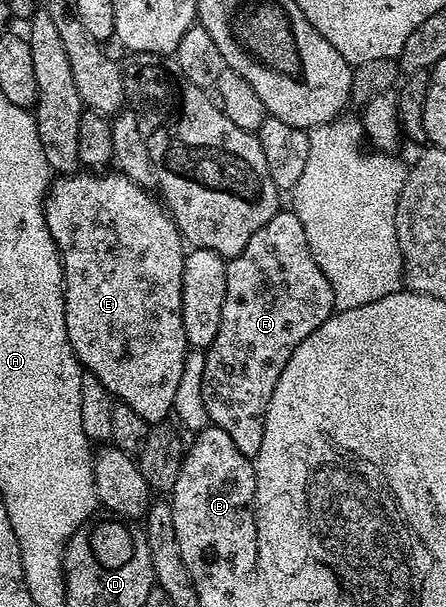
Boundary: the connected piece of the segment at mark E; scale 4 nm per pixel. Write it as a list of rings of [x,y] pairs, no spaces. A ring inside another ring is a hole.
[[[82,173],[64,174],[62,177],[56,178],[52,182],[47,192],[47,202],[44,206],[43,212],[45,213],[45,219],[49,225],[49,231],[53,237],[53,241],[57,245],[59,250],[59,260],[63,262],[63,300],[65,301],[65,329],[67,330],[67,336],[69,337],[69,345],[73,349],[75,356],[79,358],[79,366],[83,368],[84,372],[93,377],[97,377],[97,381],[101,381],[101,385],[105,385],[107,392],[112,395],[118,402],[124,403],[130,409],[133,409],[144,419],[148,425],[159,425],[164,422],[163,419],[166,415],[170,416],[175,409],[175,398],[177,397],[177,385],[181,382],[181,369],[185,369],[185,357],[188,353],[187,338],[185,337],[185,325],[181,322],[181,277],[183,276],[183,257],[185,254],[185,240],[182,235],[179,234],[179,227],[175,224],[174,219],[171,218],[170,211],[166,206],[148,188],[137,185],[133,181],[129,181],[129,177],[120,175],[118,173],[83,173],[87,175],[81,175]]]

